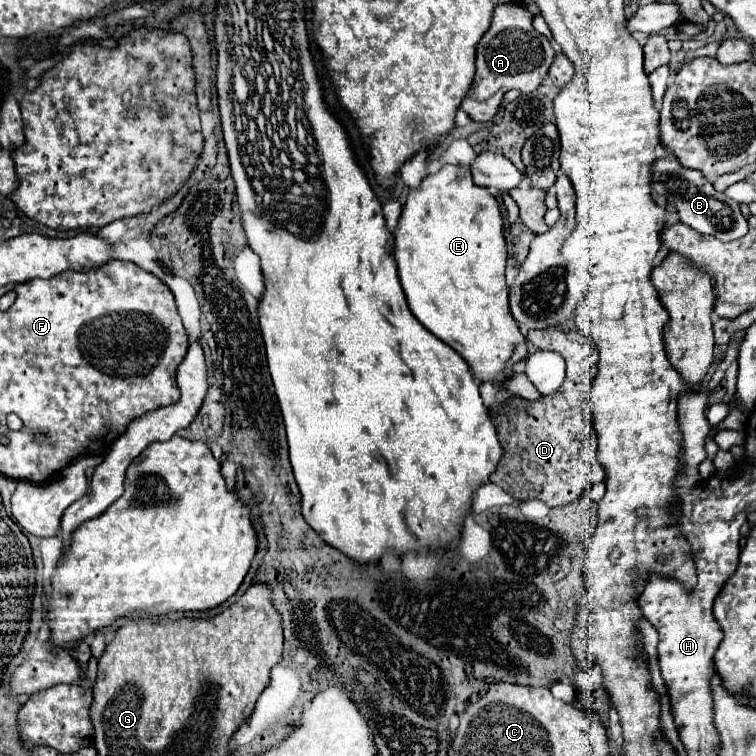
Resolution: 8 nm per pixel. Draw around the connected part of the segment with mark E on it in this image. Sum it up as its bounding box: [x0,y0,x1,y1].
[394,164,528,388]

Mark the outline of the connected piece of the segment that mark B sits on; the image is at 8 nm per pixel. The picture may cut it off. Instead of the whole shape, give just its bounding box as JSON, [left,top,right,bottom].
[652,152,748,242]

